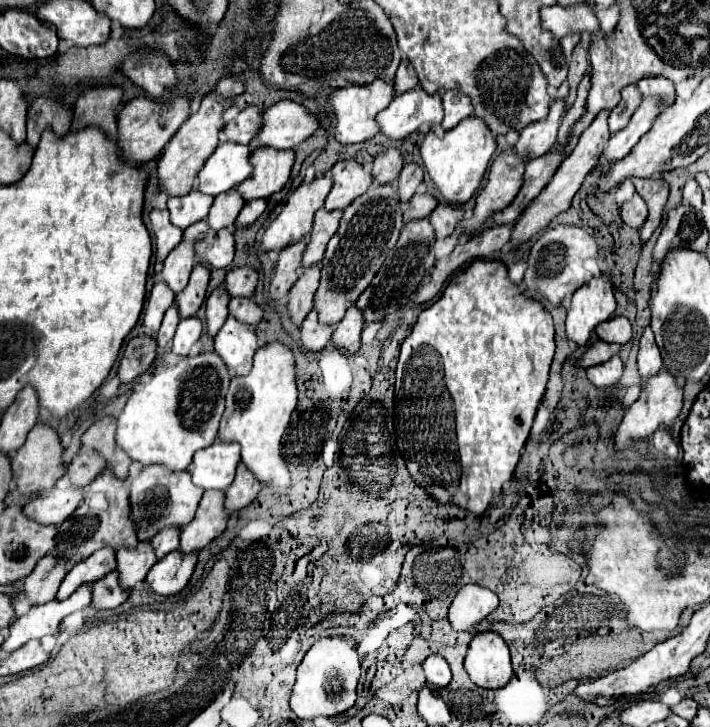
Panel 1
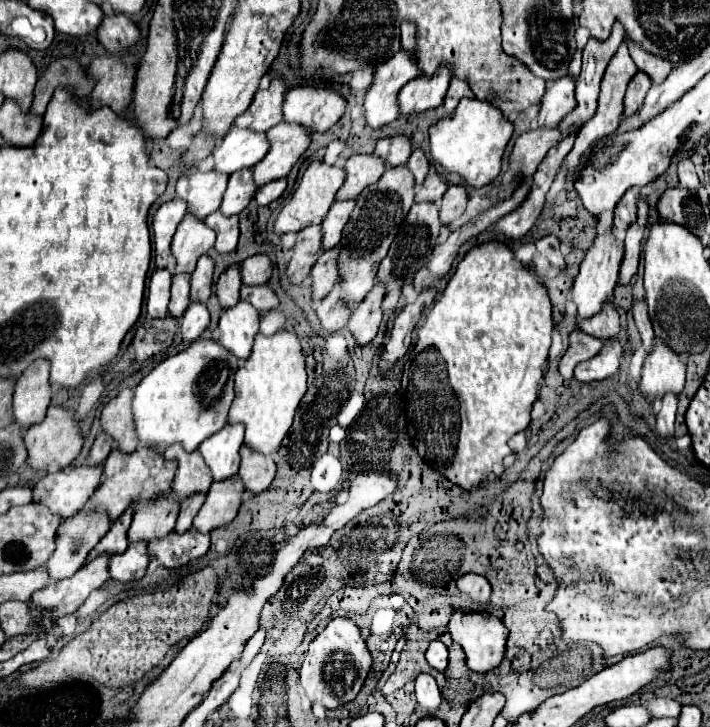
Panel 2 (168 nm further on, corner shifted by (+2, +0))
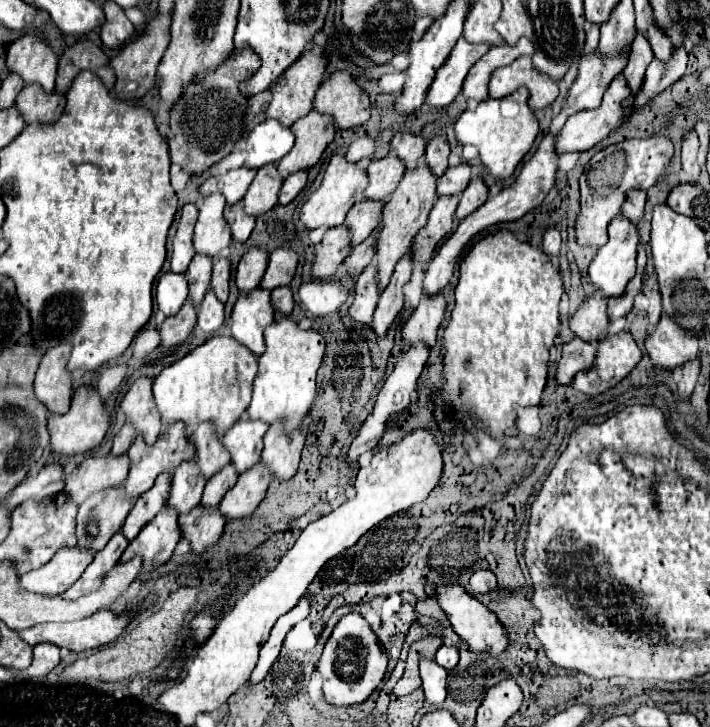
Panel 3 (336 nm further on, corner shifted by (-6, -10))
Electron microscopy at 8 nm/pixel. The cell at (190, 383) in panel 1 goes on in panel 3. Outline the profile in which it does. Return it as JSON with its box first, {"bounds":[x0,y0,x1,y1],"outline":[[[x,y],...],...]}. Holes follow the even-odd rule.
{"bounds":[153,334,257,434],"outline":[[[221,334],[211,336],[201,346],[191,350],[187,356],[163,368],[161,374],[155,378],[153,394],[155,394],[155,404],[163,416],[163,424],[169,426],[183,420],[187,426],[195,426],[195,424],[211,420],[217,424],[219,434],[225,434],[231,428],[231,424],[235,424],[243,416],[243,412],[249,408],[255,374],[257,374],[257,356],[247,346],[237,344],[233,336],[221,336]]]}

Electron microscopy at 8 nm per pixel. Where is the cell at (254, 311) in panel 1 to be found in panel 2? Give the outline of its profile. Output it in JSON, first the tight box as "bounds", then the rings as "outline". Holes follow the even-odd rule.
{"bounds":[241,286,279,312],"outline":[[[243,286],[241,288],[241,300],[251,302],[257,312],[269,312],[269,310],[279,306],[277,296],[267,286],[253,286],[253,288]]]}

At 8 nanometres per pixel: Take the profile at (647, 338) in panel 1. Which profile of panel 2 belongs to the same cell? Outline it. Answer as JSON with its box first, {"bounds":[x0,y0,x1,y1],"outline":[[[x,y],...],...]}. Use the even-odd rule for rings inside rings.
{"bounds":[633,302,655,352],"outline":[[[637,302],[637,304],[633,306],[633,316],[635,316],[637,330],[639,330],[639,334],[641,334],[641,340],[643,340],[643,348],[645,348],[647,352],[651,352],[655,334],[653,334],[653,326],[651,326],[651,320],[649,320],[649,314],[647,314],[647,304],[645,304],[645,302]]]}

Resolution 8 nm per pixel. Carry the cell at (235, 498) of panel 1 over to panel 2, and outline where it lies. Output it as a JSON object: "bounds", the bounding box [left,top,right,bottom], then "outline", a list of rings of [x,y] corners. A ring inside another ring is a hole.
{"bounds":[239,446,275,496],"outline":[[[247,446],[241,448],[241,466],[239,466],[239,478],[245,484],[245,490],[251,496],[261,494],[269,488],[275,476],[275,460],[267,458],[263,454],[255,454],[253,450],[247,450]]]}

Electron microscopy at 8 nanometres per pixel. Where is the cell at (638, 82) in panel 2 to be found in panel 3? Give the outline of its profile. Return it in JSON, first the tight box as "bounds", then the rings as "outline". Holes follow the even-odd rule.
{"bounds":[643,44,687,100],"outline":[[[683,44],[673,48],[673,54],[667,62],[653,58],[653,62],[647,68],[645,86],[643,86],[643,92],[647,94],[647,98],[649,100],[655,98],[659,92],[663,92],[673,82],[677,82],[685,74],[685,68],[687,68],[687,50]]]}

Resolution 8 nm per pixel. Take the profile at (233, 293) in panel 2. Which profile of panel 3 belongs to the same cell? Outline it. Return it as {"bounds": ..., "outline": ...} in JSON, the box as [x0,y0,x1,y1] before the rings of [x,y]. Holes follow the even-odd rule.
{"bounds":[237,248,269,290],"outline":[[[249,248],[239,266],[237,266],[237,288],[239,290],[253,290],[255,286],[261,284],[261,278],[263,278],[263,272],[267,268],[267,262],[269,262],[269,254],[267,250],[263,248]]]}

